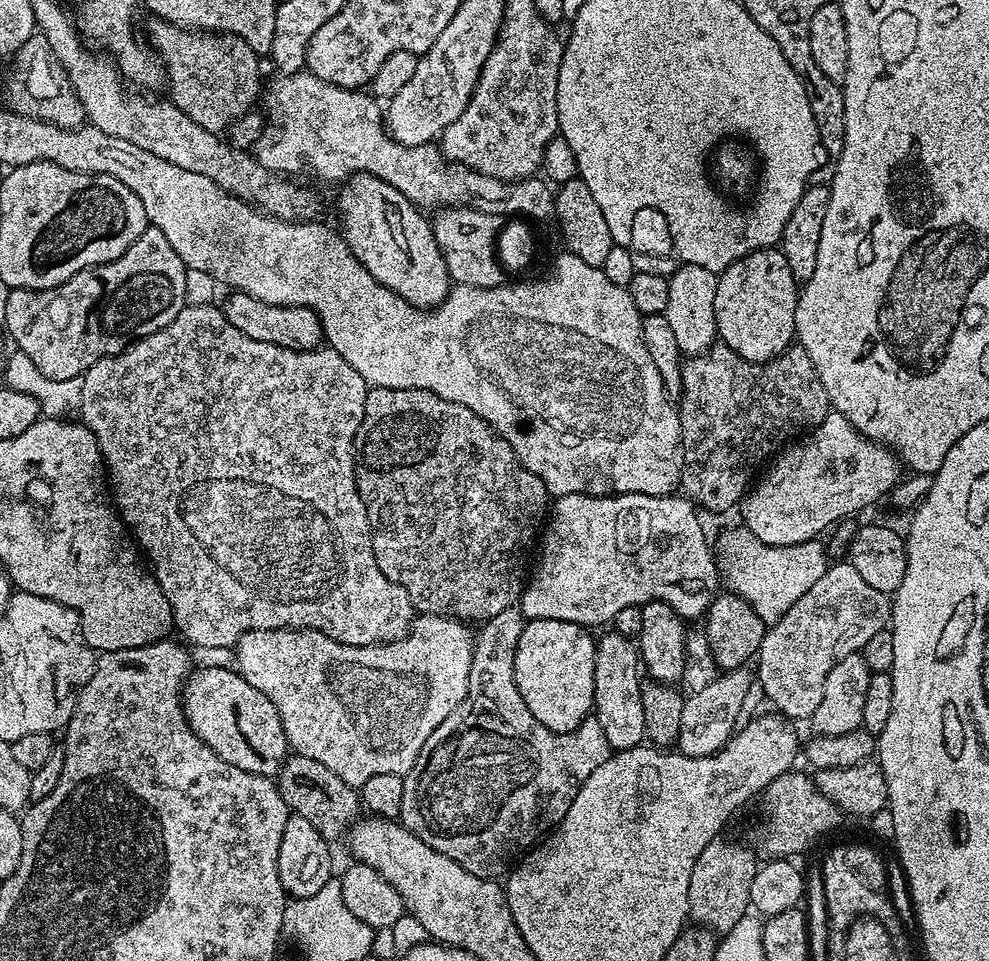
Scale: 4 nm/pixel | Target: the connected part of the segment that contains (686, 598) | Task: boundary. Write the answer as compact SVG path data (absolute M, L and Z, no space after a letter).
M566 494L555 497L550 504L550 515L546 520L546 527L542 532L542 548L544 553L540 556L540 561L535 561L534 571L527 581L524 593L521 594L518 607L520 613L524 615L525 621L530 620L561 620L562 622L574 622L585 626L592 624L604 624L615 621L618 610L626 610L626 606L641 605L661 600L668 604L684 618L691 622L695 616L703 617L712 600L718 595L718 561L714 555L713 545L708 545L708 536L704 533L704 528L700 525L701 513L695 504L683 494L673 494L671 496L647 496L646 494L626 494L625 496L587 496L586 494Z

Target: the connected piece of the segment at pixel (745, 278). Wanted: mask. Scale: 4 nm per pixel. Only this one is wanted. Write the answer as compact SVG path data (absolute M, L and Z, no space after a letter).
M779 247L751 252L746 258L734 262L725 272L719 273L714 294L714 322L717 337L726 346L730 346L734 354L746 358L746 362L765 364L775 356L780 356L794 343L797 295L798 286L794 282L794 274L790 274L790 265L780 253Z

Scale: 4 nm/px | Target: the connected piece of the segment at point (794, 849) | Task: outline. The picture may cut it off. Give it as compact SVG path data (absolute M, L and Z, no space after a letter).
M789 770L778 774L778 778L774 778L774 782L770 782L770 786L766 786L762 793L768 817L760 824L755 847L759 855L768 860L797 858L815 840L820 840L827 832L834 831L840 820L842 821L840 808L818 790L815 779L804 772L796 771Z

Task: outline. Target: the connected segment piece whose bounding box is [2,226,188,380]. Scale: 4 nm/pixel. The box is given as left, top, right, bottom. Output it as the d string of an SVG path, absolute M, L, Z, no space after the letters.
M147 227L118 258L86 270L78 270L66 282L53 288L14 288L6 298L2 324L8 327L13 345L34 362L34 366L52 380L83 377L94 362L107 356L117 356L128 347L130 341L162 330L186 306L186 274L182 258L174 246L166 242L166 234L154 227Z

